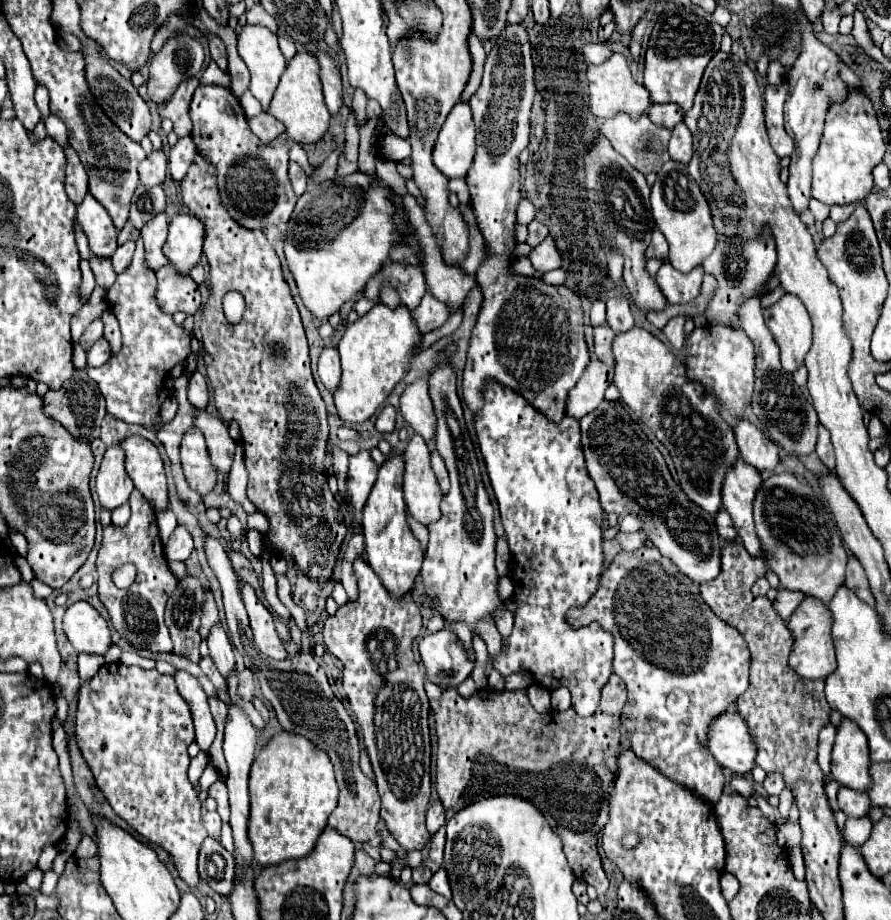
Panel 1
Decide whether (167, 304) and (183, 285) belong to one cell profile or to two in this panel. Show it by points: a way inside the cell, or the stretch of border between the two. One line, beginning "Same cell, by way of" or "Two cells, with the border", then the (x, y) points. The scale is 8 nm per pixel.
Same cell, by way of (172, 296)

